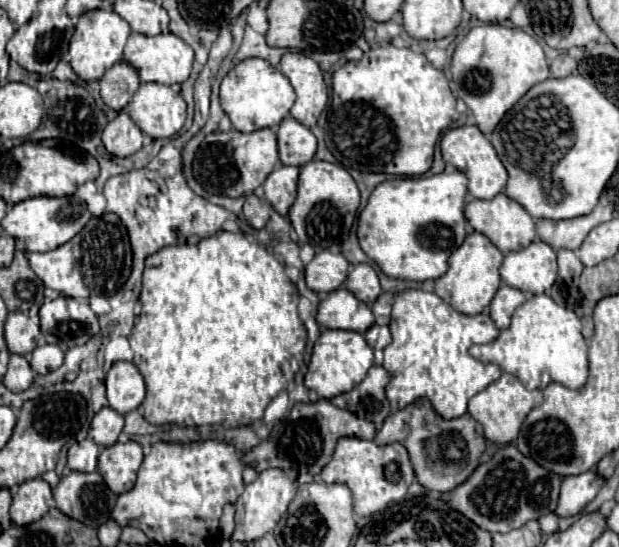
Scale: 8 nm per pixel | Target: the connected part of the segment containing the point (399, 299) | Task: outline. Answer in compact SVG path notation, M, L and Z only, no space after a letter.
M405 289L395 295L393 303L393 315L389 323L393 341L385 349L385 361L383 367L393 373L393 379L387 385L387 399L391 401L391 409L405 409L415 399L429 399L433 409L447 419L461 417L467 411L467 403L473 395L483 391L487 385L497 381L501 377L501 369L493 363L481 363L479 359L469 355L469 347L475 343L487 343L493 341L499 335L499 329L491 321L489 315L463 315L455 311L447 301L443 301L435 293L427 293L423 289Z

